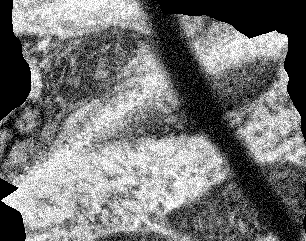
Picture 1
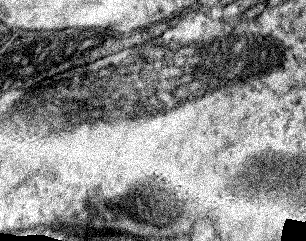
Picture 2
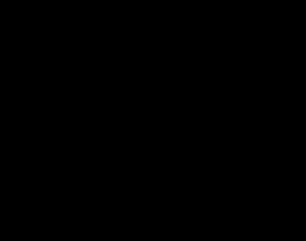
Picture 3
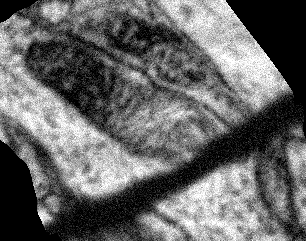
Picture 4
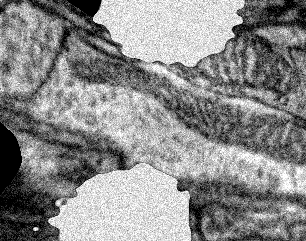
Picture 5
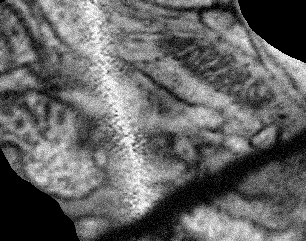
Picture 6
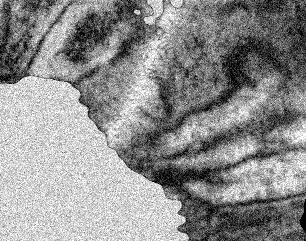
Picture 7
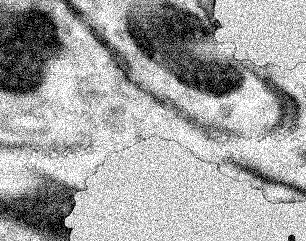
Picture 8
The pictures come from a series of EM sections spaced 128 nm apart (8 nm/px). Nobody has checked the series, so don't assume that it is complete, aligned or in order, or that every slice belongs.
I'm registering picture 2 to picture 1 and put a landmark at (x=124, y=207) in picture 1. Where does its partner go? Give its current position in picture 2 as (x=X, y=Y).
(x=44, y=196)

